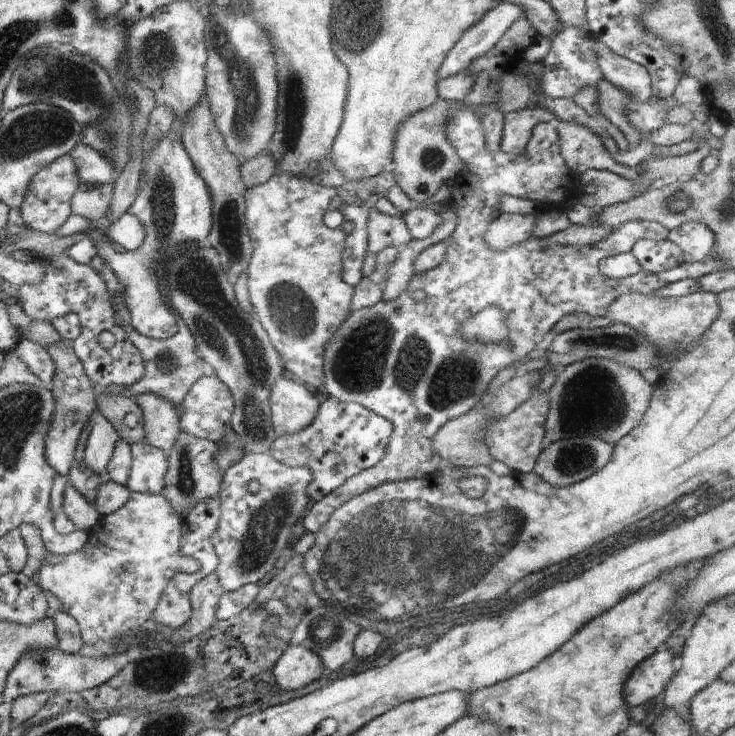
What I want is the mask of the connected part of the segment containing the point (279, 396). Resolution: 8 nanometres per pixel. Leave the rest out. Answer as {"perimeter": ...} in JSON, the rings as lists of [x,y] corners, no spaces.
{"perimeter":[[[286,373],[273,384],[269,403],[271,421],[278,437],[294,434],[308,426],[320,406],[312,389],[306,389],[304,383]]]}

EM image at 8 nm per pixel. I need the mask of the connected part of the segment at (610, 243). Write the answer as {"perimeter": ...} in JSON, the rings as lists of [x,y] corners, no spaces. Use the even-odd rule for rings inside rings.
{"perimeter":[[[462,107],[449,112],[447,137],[459,159],[468,168],[468,174],[460,174],[460,182],[453,182],[460,186],[460,194],[456,194],[456,202],[452,202],[452,210],[456,211],[458,220],[451,234],[444,262],[436,268],[415,273],[407,290],[398,298],[382,300],[374,306],[351,312],[327,342],[324,351],[323,386],[329,396],[340,402],[361,404],[365,409],[387,418],[393,424],[391,439],[384,456],[374,466],[351,476],[344,484],[308,507],[302,516],[308,533],[318,532],[331,518],[331,514],[347,500],[386,481],[419,479],[430,473],[452,475],[457,466],[433,451],[433,436],[438,429],[449,420],[466,414],[484,400],[500,370],[524,361],[563,316],[574,313],[594,318],[599,308],[609,308],[620,295],[628,293],[628,290],[636,290],[638,276],[632,275],[623,279],[604,276],[599,269],[600,261],[616,255],[630,254],[633,244],[642,239],[670,239],[682,249],[686,263],[700,262],[711,256],[715,234],[703,222],[694,221],[681,224],[671,231],[654,221],[630,221],[618,225],[605,239],[592,246],[562,246],[550,243],[543,247],[540,246],[539,239],[532,237],[504,252],[496,252],[488,246],[485,234],[497,215],[500,196],[530,198],[535,204],[546,202],[558,206],[562,198],[566,200],[566,194],[572,190],[574,180],[570,178],[570,169],[562,158],[559,132],[549,122],[538,123],[532,129],[527,149],[523,153],[509,154],[500,150],[496,154],[490,154],[485,150],[480,117],[471,108]],[[416,290],[422,290],[426,294],[424,300],[416,302],[412,298],[412,293]],[[489,306],[500,307],[506,311],[505,321],[509,326],[507,336],[500,343],[465,339],[459,331],[461,324]]]}

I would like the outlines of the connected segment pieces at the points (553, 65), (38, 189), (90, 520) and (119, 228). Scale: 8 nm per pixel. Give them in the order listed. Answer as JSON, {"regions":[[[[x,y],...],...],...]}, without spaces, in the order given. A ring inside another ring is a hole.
{"regions":[[[[565,27],[551,39],[551,47],[543,63],[543,74],[539,80],[539,90],[546,97],[551,99],[572,99],[573,96],[585,89],[586,87],[594,87],[603,79],[600,67],[597,63],[597,56],[593,47],[593,38],[587,31],[583,31],[578,27]]],[[[62,155],[40,169],[26,189],[20,212],[27,228],[43,233],[54,233],[68,220],[71,215],[70,201],[72,195],[80,188],[76,167],[72,158]]],[[[67,481],[61,510],[74,522],[76,529],[87,532],[101,519],[95,502],[89,501],[70,481]]],[[[124,213],[107,229],[109,241],[119,244],[124,250],[136,250],[145,239],[145,228],[142,223],[136,216]]]]}

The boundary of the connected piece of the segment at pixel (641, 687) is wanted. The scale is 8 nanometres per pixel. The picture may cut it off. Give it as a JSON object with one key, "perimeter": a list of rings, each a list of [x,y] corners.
{"perimeter":[[[667,649],[655,652],[640,662],[626,679],[623,695],[629,707],[640,706],[656,698],[677,670],[678,660]]]}

